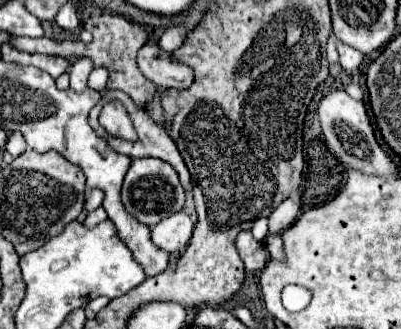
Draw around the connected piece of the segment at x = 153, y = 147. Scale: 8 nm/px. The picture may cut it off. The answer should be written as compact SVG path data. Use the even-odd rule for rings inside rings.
M103 91L103 95L101 95L101 99L99 99L99 103L93 107L93 111L89 113L89 123L91 123L91 127L95 127L95 131L101 135L101 137L105 137L107 142L115 151L121 151L123 155L129 155L129 157L157 157L157 159L163 159L163 161L167 161L167 163L171 163L173 165L173 169L179 173L179 177L181 177L181 183L183 183L183 187L189 191L191 189L191 175L189 175L189 169L185 167L185 161L181 159L181 155L179 155L179 151L177 151L177 145L173 143L173 139L167 135L167 131L163 129L163 125L157 125L151 117L149 117L149 113L147 113L147 109L141 109L141 107L137 107L125 93L121 93L121 91ZM107 101L119 101L123 107L125 107L125 111L127 111L127 115L131 117L131 121L133 121L133 127L135 127L135 131L137 131L137 141L123 141L123 139L118 139L107 135L104 131L103 127L99 124L99 113L101 113L101 109L103 109L103 105L107 103Z

